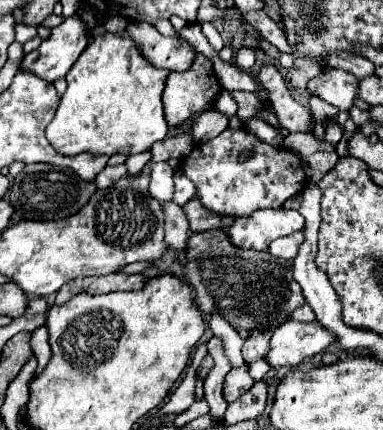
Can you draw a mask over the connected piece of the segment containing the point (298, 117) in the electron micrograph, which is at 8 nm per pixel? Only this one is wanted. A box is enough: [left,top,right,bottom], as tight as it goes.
[257,64,309,132]

